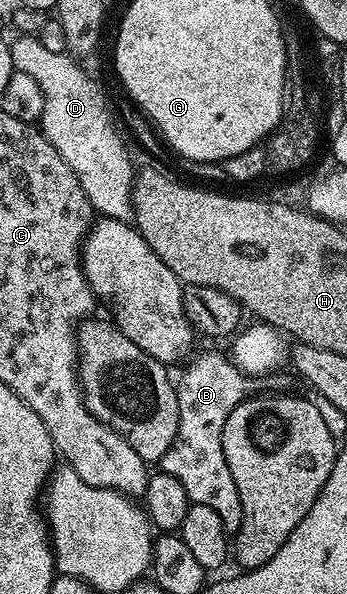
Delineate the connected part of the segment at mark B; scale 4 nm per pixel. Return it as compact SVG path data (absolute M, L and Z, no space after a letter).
M199 354L188 363L190 366L182 372L181 379L176 379L179 432L175 432L171 448L167 448L167 452L161 457L159 470L160 473L175 476L175 480L183 484L190 503L207 504L207 508L215 508L219 520L223 520L225 533L233 536L243 524L243 504L239 500L239 488L235 488L235 476L231 476L231 468L227 468L227 460L223 456L223 424L227 424L227 416L235 412L239 403L254 393L254 379L239 369L226 355L224 358L221 354Z

